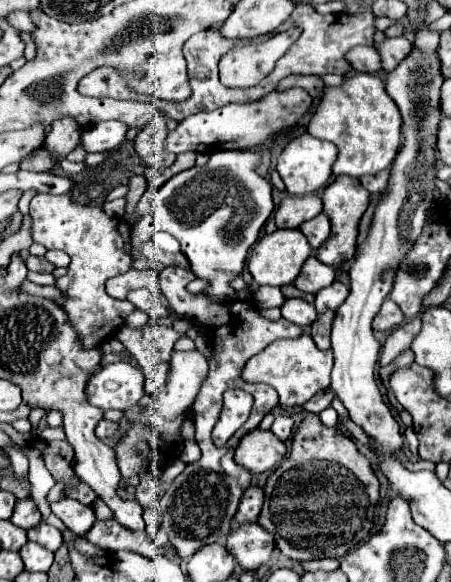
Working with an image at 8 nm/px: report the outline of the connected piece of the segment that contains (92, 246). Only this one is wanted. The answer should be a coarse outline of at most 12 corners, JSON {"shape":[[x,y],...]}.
{"shape":[[70,193],[30,203],[36,241],[66,251],[54,287],[84,349],[134,311],[106,293],[132,265],[130,225]]}

